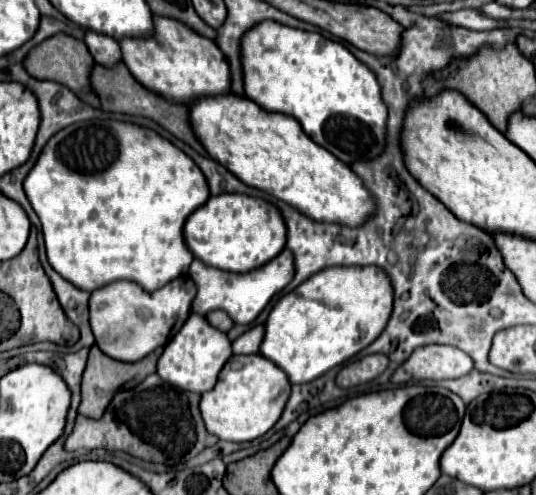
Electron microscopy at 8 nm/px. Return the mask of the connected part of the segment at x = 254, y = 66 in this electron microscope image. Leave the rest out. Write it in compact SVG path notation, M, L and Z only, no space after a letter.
M266 19L240 39L240 61L246 97L266 111L296 117L304 133L342 163L374 159L384 149L388 111L380 99L380 85L344 45Z

